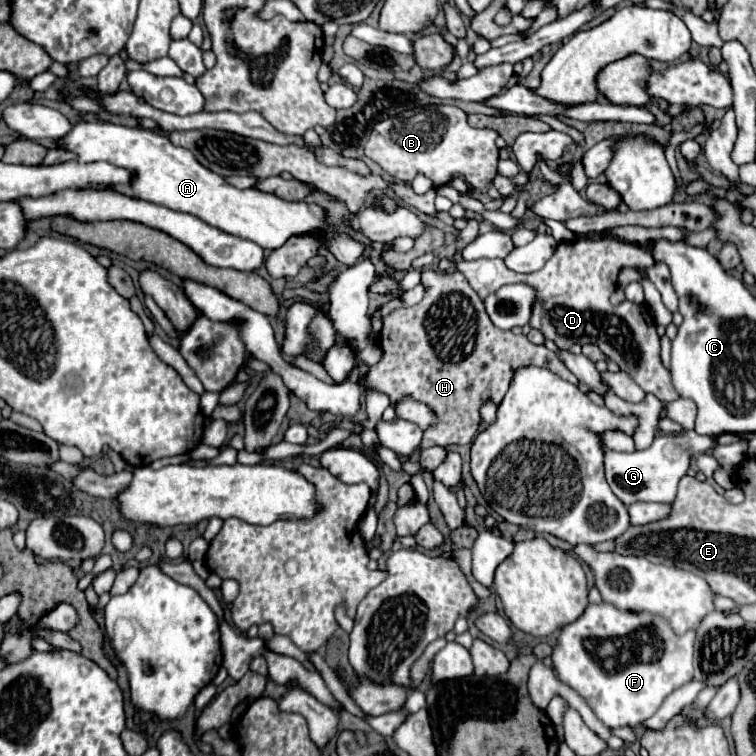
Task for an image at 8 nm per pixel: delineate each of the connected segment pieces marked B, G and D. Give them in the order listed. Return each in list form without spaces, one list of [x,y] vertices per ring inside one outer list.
[[[428,105],[428,107],[418,107],[418,111],[404,111],[402,115],[396,115],[394,119],[384,119],[382,123],[378,123],[372,129],[364,151],[368,159],[376,161],[388,175],[392,175],[400,183],[412,183],[414,177],[422,173],[428,179],[432,179],[434,187],[442,187],[456,175],[464,175],[472,187],[484,189],[494,181],[494,175],[496,175],[496,165],[498,165],[498,147],[494,143],[496,137],[498,133],[494,129],[470,127],[466,121],[466,113],[458,107]]]
[[[684,431],[680,435],[656,435],[654,443],[646,451],[634,453],[616,453],[606,451],[606,479],[624,501],[624,505],[632,505],[638,501],[654,501],[654,503],[672,503],[676,497],[678,481],[688,473],[690,459],[694,453],[702,453],[714,447],[714,439],[706,435],[698,435],[696,431]]]
[[[470,219],[468,225],[458,231],[458,237],[456,237],[456,255],[454,255],[454,267],[456,271],[460,271],[470,287],[484,299],[486,295],[490,295],[490,289],[498,289],[502,285],[508,285],[508,283],[516,283],[516,281],[522,281],[530,287],[534,287],[536,291],[536,301],[532,305],[532,317],[530,317],[530,327],[532,329],[538,329],[546,339],[554,341],[558,349],[570,349],[572,345],[586,345],[586,343],[596,343],[600,347],[600,351],[612,359],[614,363],[618,363],[618,367],[628,373],[646,393],[654,393],[658,395],[658,399],[662,399],[664,403],[670,403],[674,399],[678,399],[680,395],[674,391],[672,387],[672,381],[670,381],[670,371],[662,365],[662,359],[660,359],[660,337],[656,333],[656,325],[654,325],[654,319],[648,311],[646,305],[638,305],[638,303],[630,303],[630,301],[624,301],[622,305],[614,307],[610,303],[610,293],[612,293],[612,285],[610,285],[610,291],[604,291],[602,295],[602,289],[600,289],[600,277],[618,277],[620,269],[628,265],[628,261],[654,261],[654,257],[650,255],[650,251],[642,249],[640,245],[636,243],[626,243],[626,241],[620,241],[620,239],[610,239],[610,237],[600,237],[600,239],[576,239],[572,243],[560,243],[554,251],[554,255],[548,259],[548,263],[536,271],[536,273],[516,273],[512,269],[508,269],[504,265],[504,259],[476,259],[476,261],[466,261],[462,257],[462,249],[476,241],[476,229],[478,229],[478,221],[476,219]]]

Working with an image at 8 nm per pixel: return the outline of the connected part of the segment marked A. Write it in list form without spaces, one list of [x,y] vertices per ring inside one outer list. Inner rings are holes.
[[[82,121],[76,123],[66,137],[56,141],[56,149],[76,153],[80,163],[106,161],[116,167],[124,167],[132,173],[130,181],[122,185],[110,185],[110,189],[132,199],[142,199],[170,207],[174,211],[196,215],[208,225],[240,239],[254,241],[266,251],[282,247],[290,235],[326,231],[324,211],[318,205],[304,201],[286,203],[276,195],[262,193],[258,189],[236,189],[228,185],[224,177],[200,165],[188,149],[172,145],[172,141],[158,131],[100,121]]]

